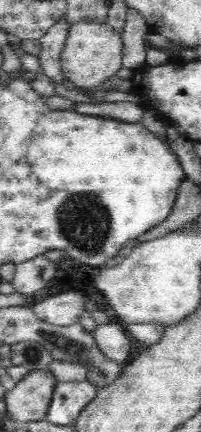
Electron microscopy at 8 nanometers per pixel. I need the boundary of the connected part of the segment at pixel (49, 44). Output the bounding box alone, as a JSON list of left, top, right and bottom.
[38,16,70,85]

